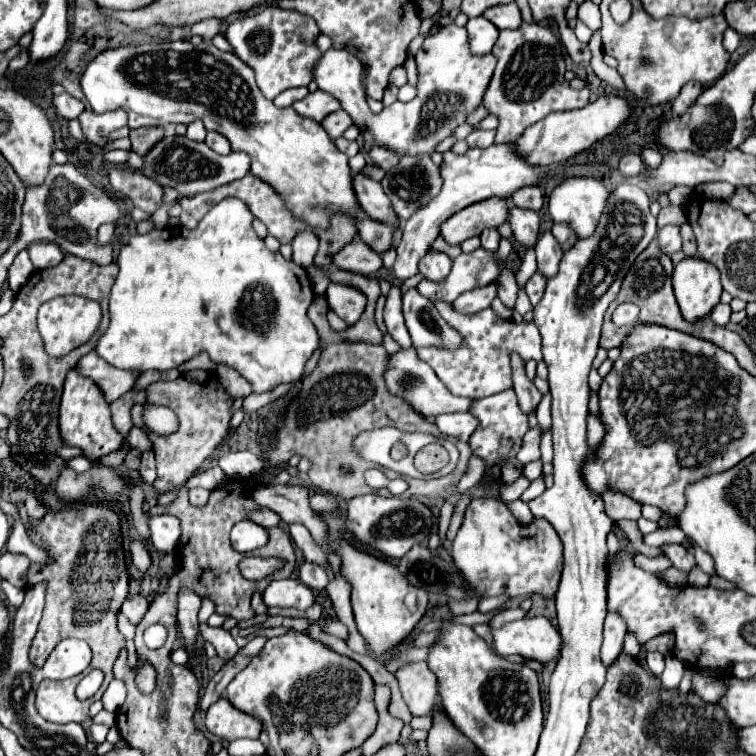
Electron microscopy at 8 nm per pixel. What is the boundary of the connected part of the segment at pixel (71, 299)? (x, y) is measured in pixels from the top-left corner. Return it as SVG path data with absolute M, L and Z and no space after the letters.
M60 296L48 300L44 306L40 306L37 315L38 332L42 336L44 350L54 358L66 356L68 352L72 352L74 348L78 348L94 336L94 332L100 326L100 320L102 312L96 300L88 300L84 296Z

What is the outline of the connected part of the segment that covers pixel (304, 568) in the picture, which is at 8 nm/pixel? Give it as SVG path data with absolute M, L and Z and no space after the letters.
M304 562L298 570L298 576L302 584L306 584L312 590L324 590L324 584L328 584L326 570L314 562Z

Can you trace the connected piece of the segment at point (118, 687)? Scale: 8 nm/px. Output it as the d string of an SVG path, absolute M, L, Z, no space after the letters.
M112 680L110 686L106 688L104 696L102 696L102 704L104 704L104 710L108 712L116 712L126 700L126 686L122 680Z

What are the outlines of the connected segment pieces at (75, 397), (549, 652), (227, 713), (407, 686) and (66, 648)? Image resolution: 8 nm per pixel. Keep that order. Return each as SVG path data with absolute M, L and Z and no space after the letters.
M76 368L68 372L66 382L64 382L64 394L60 402L60 434L62 434L64 444L82 448L84 456L90 460L96 460L108 452L118 450L120 444L124 442L120 432L116 432L114 428L112 410L104 398L104 392L94 380L80 376Z
M526 616L516 622L508 622L494 634L494 648L500 656L520 654L528 660L548 664L562 654L564 640L556 626L544 616Z
M218 698L206 712L206 728L220 740L232 742L236 738L258 738L262 732L262 724L244 714L238 708L232 708L226 698Z
M412 662L404 664L396 678L400 682L400 692L404 702L408 704L414 718L428 716L432 712L432 706L438 698L438 680L430 672L426 662Z
M66 638L58 643L48 657L44 674L50 680L66 680L82 674L90 666L90 646L78 638Z

